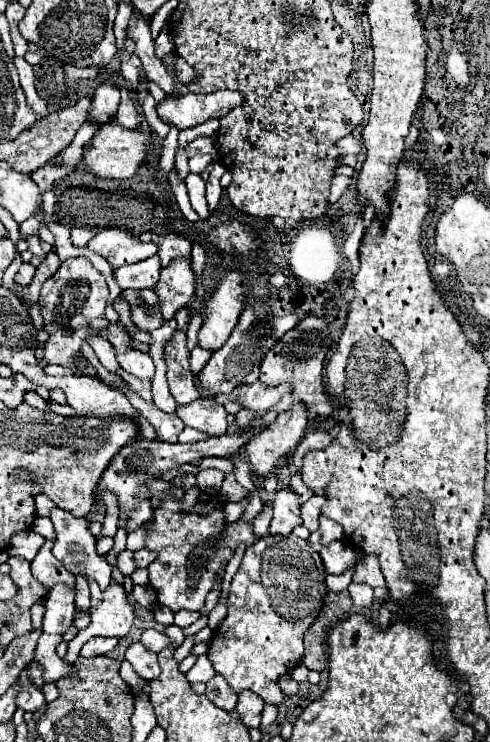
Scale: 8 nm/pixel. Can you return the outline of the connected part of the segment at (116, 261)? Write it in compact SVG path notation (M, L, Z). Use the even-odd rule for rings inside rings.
M107 228L89 240L87 250L107 258L107 262L115 268L153 256L157 252L157 244L143 244L129 232L123 232L119 228Z

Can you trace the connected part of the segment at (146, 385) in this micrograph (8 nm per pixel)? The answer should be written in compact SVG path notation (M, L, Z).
M119 368L115 374L127 382L129 388L131 388L133 392L137 392L143 400L149 400L149 402L153 400L153 398L151 398L151 382L139 382L139 378L133 378L131 374L125 372L122 368Z

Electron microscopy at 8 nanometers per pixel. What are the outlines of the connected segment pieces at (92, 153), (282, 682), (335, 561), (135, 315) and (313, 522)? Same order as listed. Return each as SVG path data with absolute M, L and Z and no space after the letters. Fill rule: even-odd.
M111 120L103 124L91 138L91 148L83 152L83 166L87 172L99 178L131 178L145 160L149 152L149 142L151 142L149 136L137 130L127 130L117 120Z
M289 674L279 678L279 686L281 686L281 690L283 690L285 696L293 696L293 694L297 694L297 690L299 690L299 684L297 684Z
M341 540L331 542L329 546L319 550L323 554L323 562L327 566L329 574L343 574L347 568L355 564L355 550L345 546Z
M123 290L123 296L131 304L131 320L141 330L155 330L163 324L159 302L153 290Z
M315 494L313 498L309 498L307 504L301 506L301 520L303 526L309 532L315 532L319 528L319 514L321 514L321 506L323 506L323 496Z

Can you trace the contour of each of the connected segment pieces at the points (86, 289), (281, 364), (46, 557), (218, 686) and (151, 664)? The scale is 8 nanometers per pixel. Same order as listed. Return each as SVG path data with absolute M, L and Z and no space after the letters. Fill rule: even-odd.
M73 258L73 276L61 278L55 274L43 284L37 306L41 308L41 316L45 322L43 330L49 334L49 340L45 342L45 348L43 348L43 360L47 364L71 366L77 372L77 376L83 376L85 374L83 366L91 366L91 362L87 358L79 358L79 354L81 354L81 346L87 344L89 336L99 336L109 340L115 354L131 350L131 336L119 322L109 322L109 326L105 328L89 326L89 320L105 316L107 298L109 298L107 282L103 274L87 258ZM73 316L75 316L75 326L69 324Z
M309 316L303 320L303 324L289 330L283 338L275 342L275 346L265 354L261 362L261 374L259 382L267 386L279 386L279 384L291 384L293 386L293 398L305 404L305 408L315 418L327 418L331 414L331 404L325 398L323 388L323 360L331 346L331 334L327 330L327 322L317 316Z
M49 540L41 546L35 560L31 562L31 574L35 580L43 582L47 592L59 582L69 586L69 588L75 586L75 576L69 570L65 570L63 566L59 566L59 562L55 562L55 556L51 554L51 542Z
M215 674L209 682L207 682L207 698L215 704L215 706L219 706L219 708L223 708L223 710L227 710L227 712L231 712L231 710L235 710L235 704L237 704L237 696L235 696L235 692L227 686L227 682L219 676L219 674Z
M133 642L127 648L125 660L133 666L133 670L143 678L143 680L155 680L159 676L159 664L157 664L157 654L147 650L141 642Z

